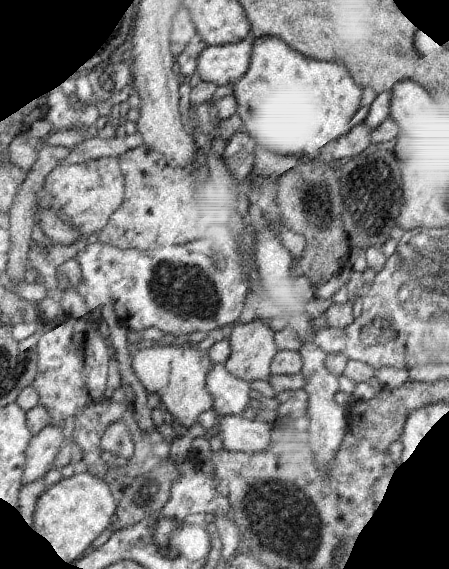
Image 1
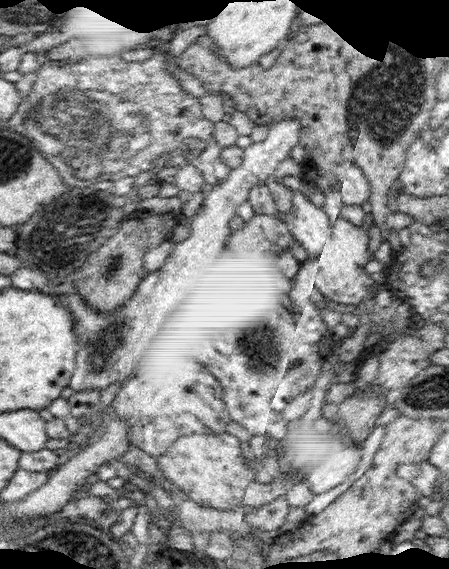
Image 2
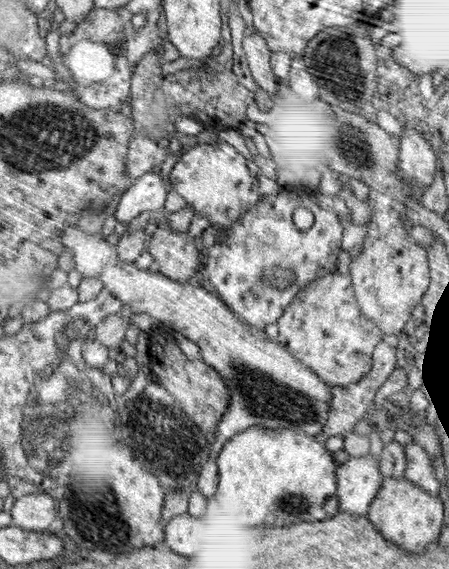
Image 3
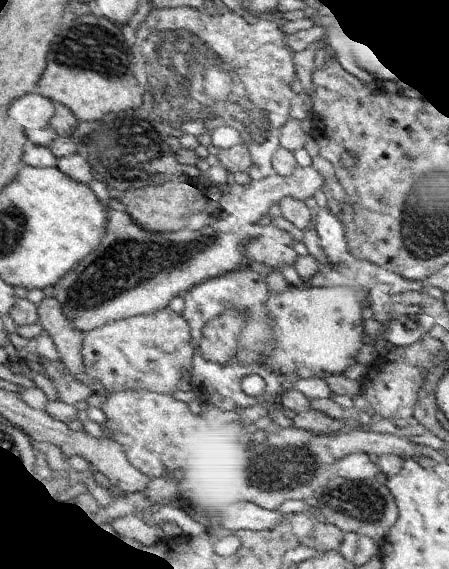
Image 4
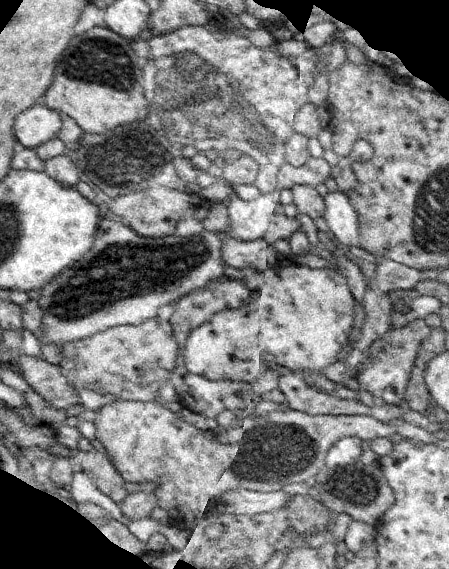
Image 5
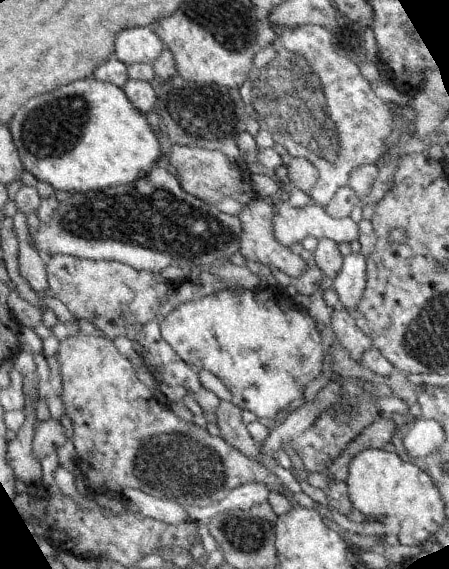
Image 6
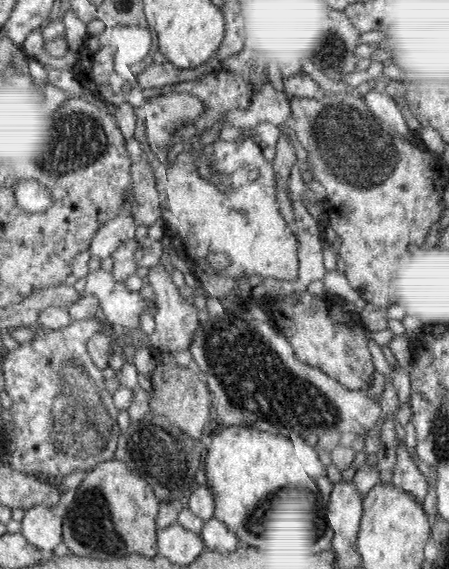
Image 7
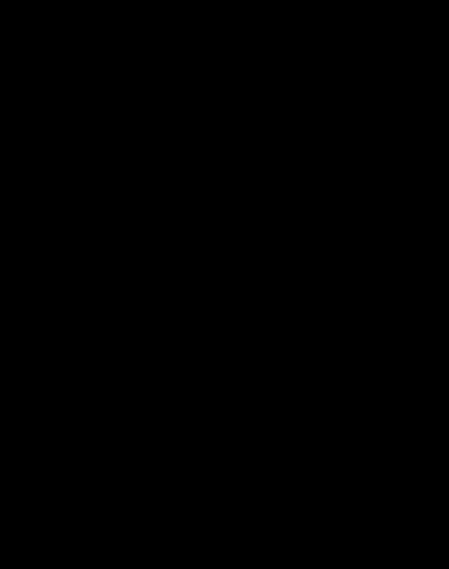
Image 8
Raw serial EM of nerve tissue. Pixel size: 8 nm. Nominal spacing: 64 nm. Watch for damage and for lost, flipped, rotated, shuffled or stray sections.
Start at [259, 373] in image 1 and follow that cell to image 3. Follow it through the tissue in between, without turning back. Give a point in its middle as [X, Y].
[175, 252]

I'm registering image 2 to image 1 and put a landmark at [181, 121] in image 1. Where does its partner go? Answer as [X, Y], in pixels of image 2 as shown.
[97, 431]

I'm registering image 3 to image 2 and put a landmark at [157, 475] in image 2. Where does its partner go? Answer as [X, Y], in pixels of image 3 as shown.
[404, 328]

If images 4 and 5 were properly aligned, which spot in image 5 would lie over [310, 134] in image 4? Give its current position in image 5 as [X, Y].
[325, 125]

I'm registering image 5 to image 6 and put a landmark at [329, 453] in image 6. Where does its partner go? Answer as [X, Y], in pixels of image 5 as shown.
[397, 375]

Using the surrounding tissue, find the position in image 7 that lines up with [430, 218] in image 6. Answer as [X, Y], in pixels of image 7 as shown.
[19, 245]

